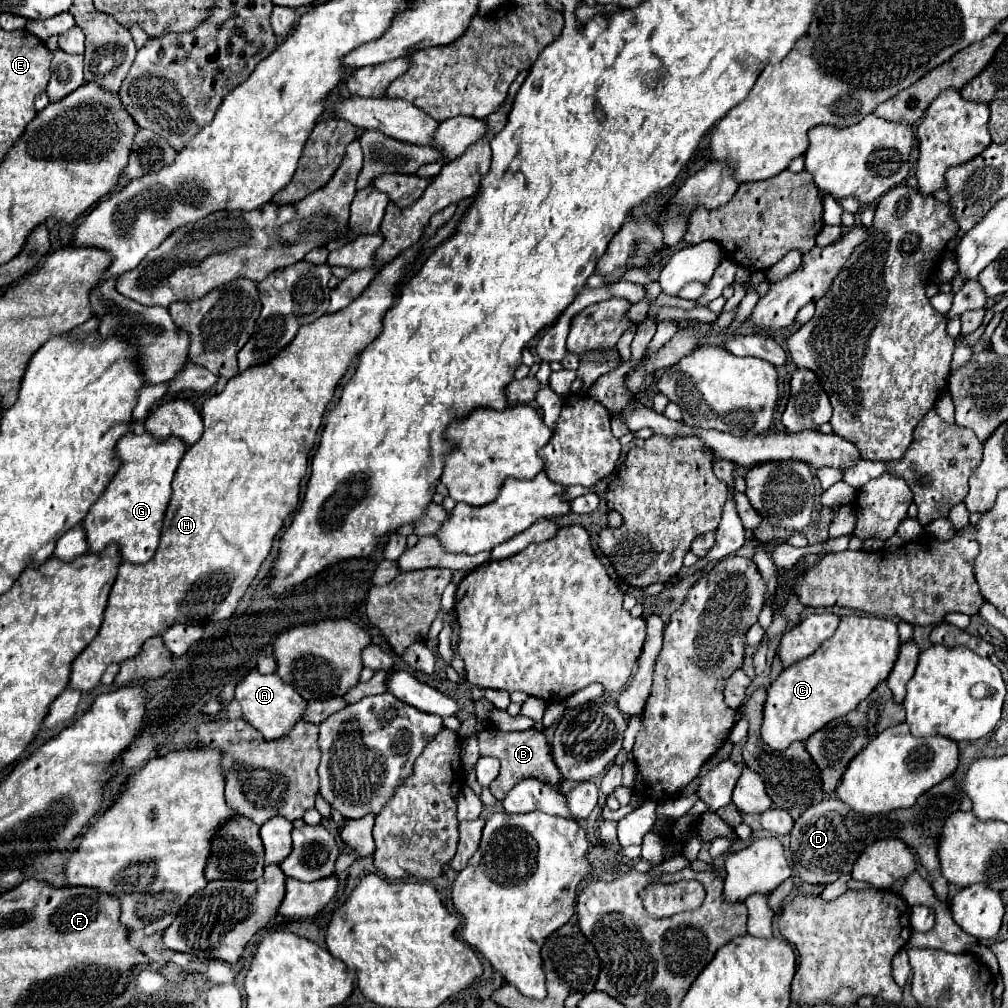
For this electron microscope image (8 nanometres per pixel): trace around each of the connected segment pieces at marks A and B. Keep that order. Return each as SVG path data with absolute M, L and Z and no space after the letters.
M256 668L248 670L242 682L236 684L234 700L242 704L242 718L248 724L252 724L258 732L262 732L266 740L274 740L286 734L306 710L306 700L300 698L300 694L292 690L292 686L284 684L276 674L260 674Z
M486 726L480 734L478 734L478 746L480 746L480 754L488 754L488 756L494 756L502 762L502 770L498 774L498 778L492 782L492 794L498 798L498 800L504 800L504 796L510 792L510 788L520 782L520 778L526 778L526 776L534 776L534 778L540 778L548 784L554 784L558 786L560 784L560 772L556 770L556 764L552 762L552 756L550 756L550 750L548 750L548 742L544 738L544 734L536 728L530 728L530 730L524 730L524 732L502 732L498 730L496 726Z

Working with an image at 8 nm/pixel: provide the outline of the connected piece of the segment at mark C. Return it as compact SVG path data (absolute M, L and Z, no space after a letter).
M844 616L836 634L814 654L784 668L768 686L762 720L762 740L772 750L786 750L792 742L806 742L816 730L854 710L880 680L886 680L900 646L892 620L872 616Z

